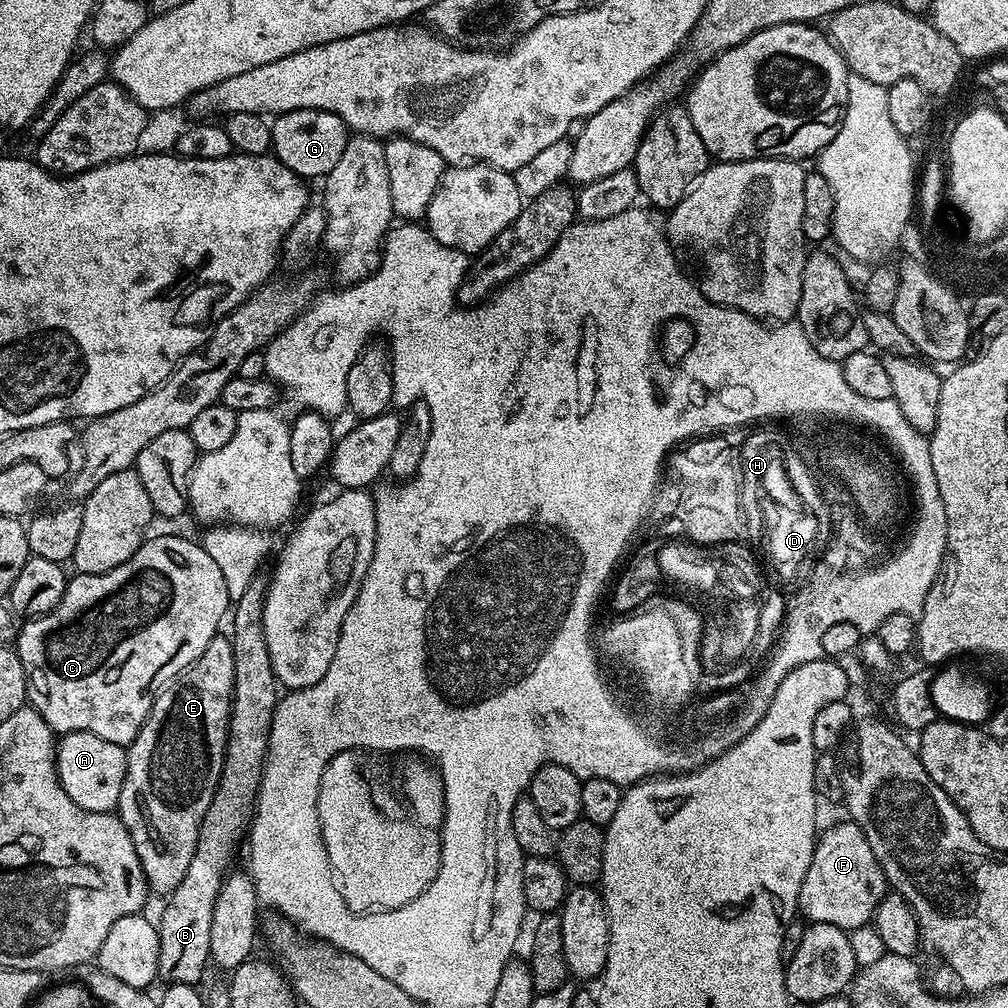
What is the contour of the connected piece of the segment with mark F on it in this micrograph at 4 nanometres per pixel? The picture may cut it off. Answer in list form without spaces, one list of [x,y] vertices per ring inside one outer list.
[[[845,822],[819,833],[810,870],[806,870],[806,878],[802,878],[798,908],[801,913],[804,911],[809,916],[807,919],[813,924],[829,924],[845,930],[855,930],[865,927],[875,917],[877,902],[883,898],[885,891],[884,871],[878,858],[874,858],[874,850],[870,850],[870,842],[866,842],[866,834],[862,834],[857,824]]]

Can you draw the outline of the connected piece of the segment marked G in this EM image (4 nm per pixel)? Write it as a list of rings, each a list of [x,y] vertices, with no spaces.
[[[313,108],[281,112],[271,121],[271,126],[271,151],[276,159],[302,178],[328,176],[330,170],[334,170],[334,165],[338,163],[338,158],[342,158],[342,150],[346,150],[346,142],[350,135],[350,129],[342,122],[342,118],[338,118],[338,114]]]

